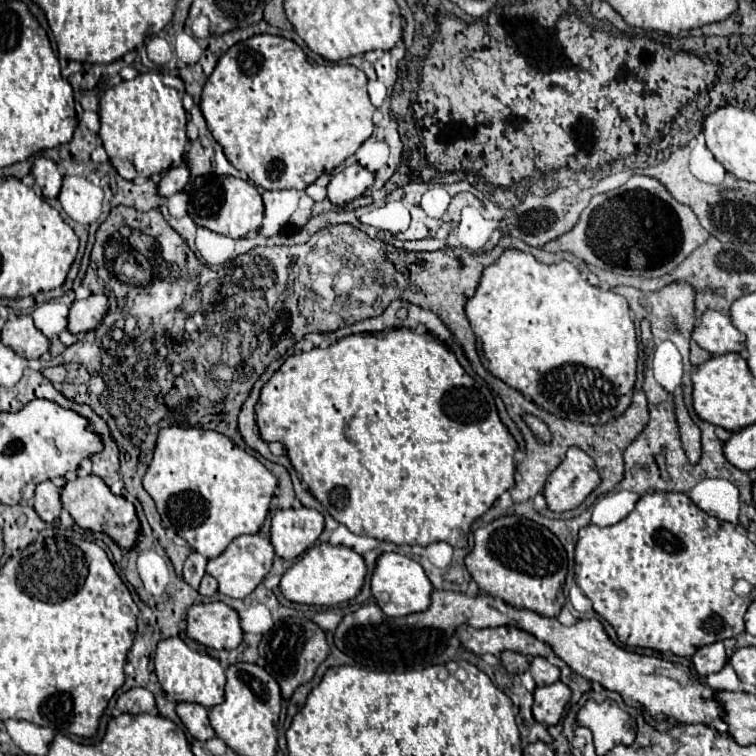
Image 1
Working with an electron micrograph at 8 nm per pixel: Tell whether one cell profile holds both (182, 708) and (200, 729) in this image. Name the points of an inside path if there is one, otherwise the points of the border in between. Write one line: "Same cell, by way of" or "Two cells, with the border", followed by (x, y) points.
Same cell, by way of (189, 719)

